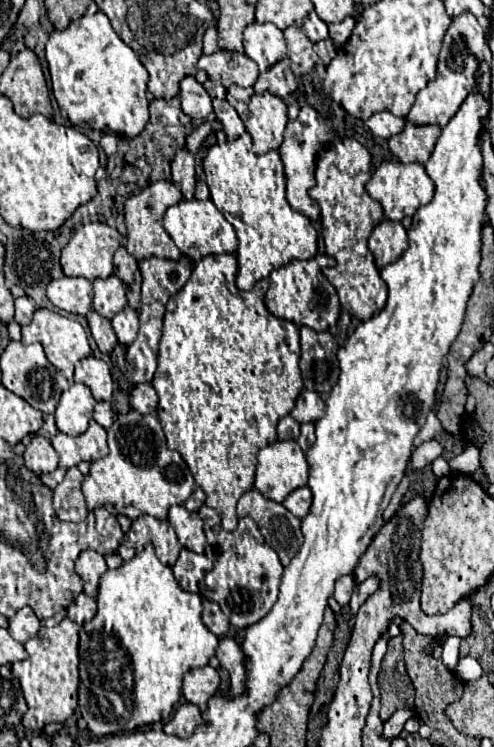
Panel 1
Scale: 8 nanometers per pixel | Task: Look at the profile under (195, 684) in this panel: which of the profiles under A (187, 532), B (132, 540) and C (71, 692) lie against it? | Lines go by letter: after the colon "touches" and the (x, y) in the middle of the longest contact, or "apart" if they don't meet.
A: apart
B: apart
C: apart

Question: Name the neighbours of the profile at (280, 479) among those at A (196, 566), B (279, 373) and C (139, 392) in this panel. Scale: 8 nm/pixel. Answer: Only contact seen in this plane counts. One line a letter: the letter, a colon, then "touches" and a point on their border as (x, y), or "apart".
A: apart
B: touches (256, 460)
C: apart

